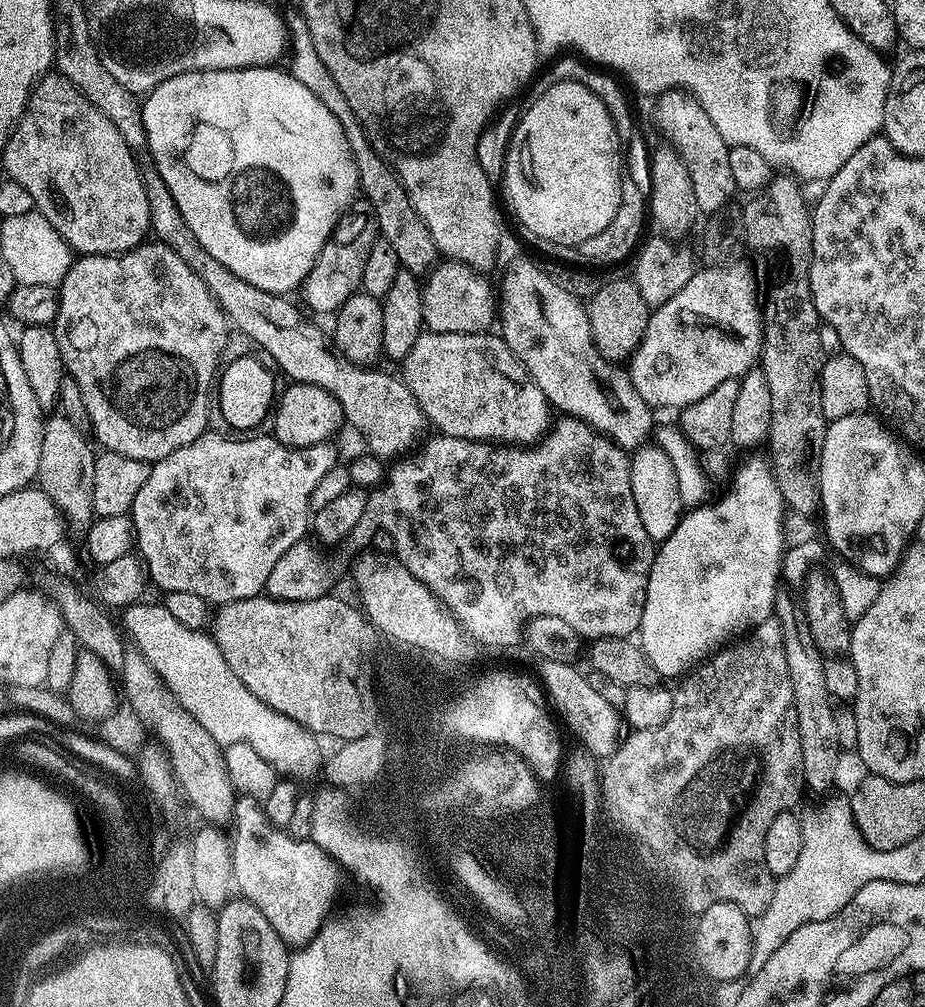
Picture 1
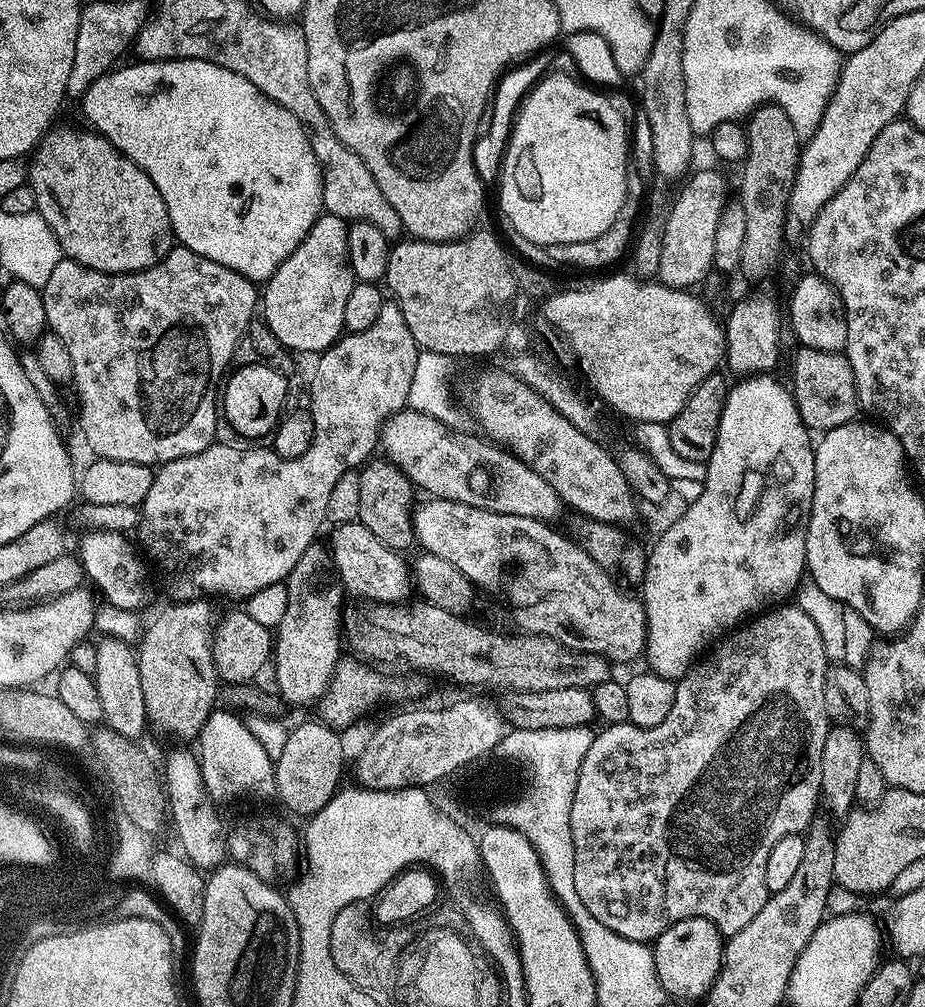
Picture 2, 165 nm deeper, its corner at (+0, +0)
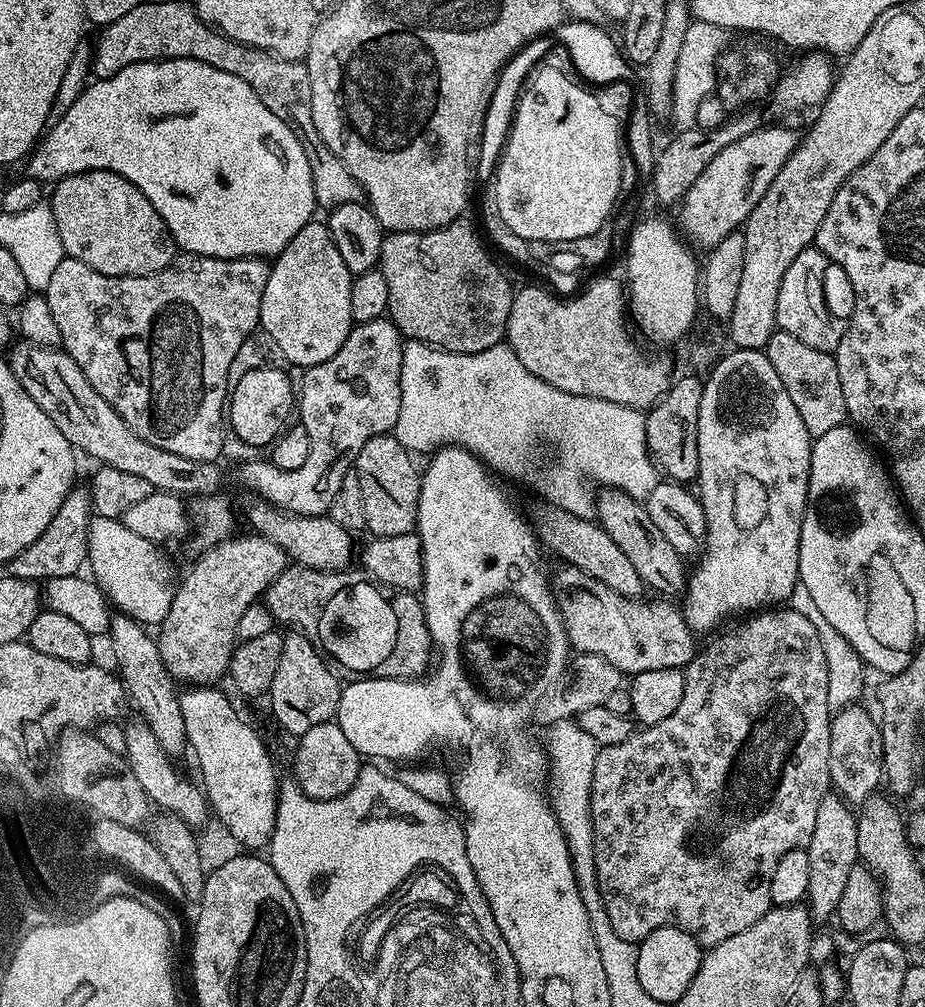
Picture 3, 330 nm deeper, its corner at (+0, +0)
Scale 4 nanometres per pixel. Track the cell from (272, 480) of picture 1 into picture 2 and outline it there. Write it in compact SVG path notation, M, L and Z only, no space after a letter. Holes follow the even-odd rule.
M385 299L378 319L367 330L341 335L335 344L330 345L326 351L319 353L317 360L320 361L317 362L316 369L312 372L312 405L310 405L312 421L314 422L314 438L310 442L310 450L306 450L306 454L302 454L298 458L282 458L268 446L264 446L264 448L231 448L228 444L214 442L199 454L190 454L186 458L178 458L159 465L150 482L150 492L140 503L138 509L140 523L135 529L134 536L136 540L137 538L140 539L138 544L147 563L149 565L152 563L156 567L156 572L160 575L165 590L172 595L171 599L176 602L183 602L213 598L212 596L229 596L232 600L241 599L240 601L243 601L247 597L258 594L258 590L262 590L262 586L287 581L290 570L294 570L294 566L298 563L298 558L302 558L302 554L306 554L309 546L317 543L319 536L316 535L319 534L320 527L326 524L328 520L330 493L334 490L338 478L342 478L342 474L359 469L375 453L372 451L377 451L380 429L383 427L384 421L407 405L410 382L414 382L414 366L418 366L420 353L421 349L417 348L414 342L414 334L410 334L410 326L406 326L406 318L402 318L402 310L396 305L395 300Z

